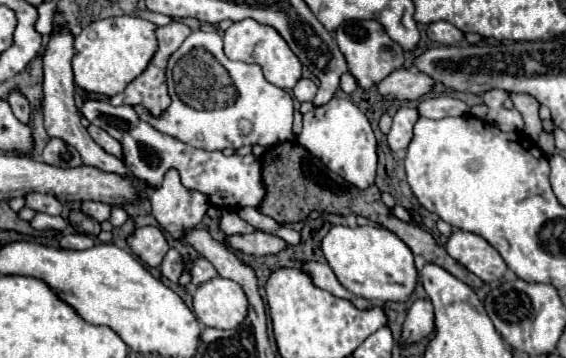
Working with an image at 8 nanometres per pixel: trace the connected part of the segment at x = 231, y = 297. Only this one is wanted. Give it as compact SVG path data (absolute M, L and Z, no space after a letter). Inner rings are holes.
M215 277L195 289L193 311L207 327L233 329L247 315L247 297L235 281Z

